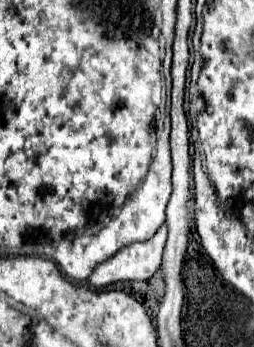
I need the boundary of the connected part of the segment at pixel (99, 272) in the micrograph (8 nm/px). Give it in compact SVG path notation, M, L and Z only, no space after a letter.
M162 226L150 240L122 248L116 256L100 264L88 278L92 288L104 288L124 280L150 280L162 264L162 250L166 244L166 226Z

